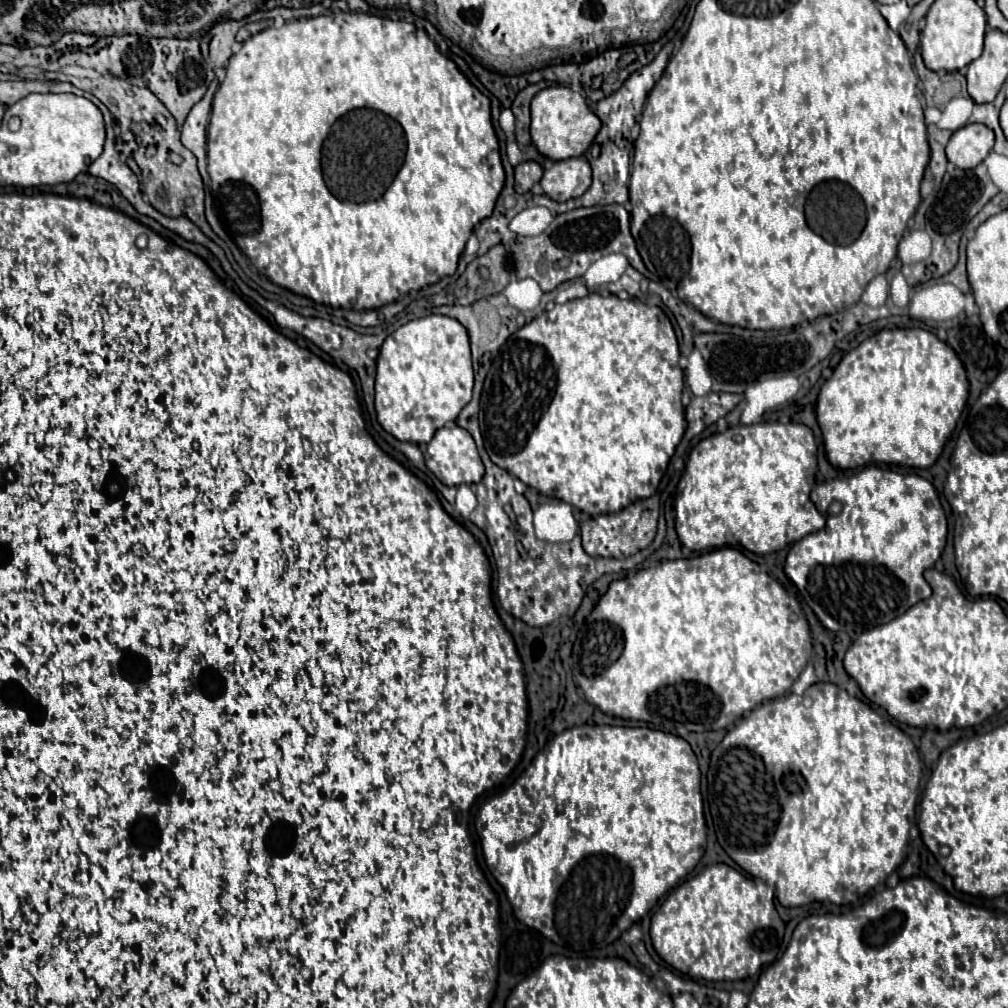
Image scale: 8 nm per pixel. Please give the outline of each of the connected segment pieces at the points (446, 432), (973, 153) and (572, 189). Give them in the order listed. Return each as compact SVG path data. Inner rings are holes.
M454 425L454 427L442 427L438 429L438 433L432 437L432 441L428 443L426 449L428 461L426 467L448 487L458 487L458 485L472 485L472 483L480 483L482 475L484 475L484 465L480 461L480 455L476 451L476 443L472 439L472 435Z
M966 125L952 133L946 145L946 157L958 169L978 167L994 147L994 131L986 125Z
M584 157L556 161L544 171L540 187L554 201L576 199L586 193L592 183L592 169Z

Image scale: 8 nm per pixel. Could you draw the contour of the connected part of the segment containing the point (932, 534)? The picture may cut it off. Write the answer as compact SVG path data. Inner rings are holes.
M870 465L856 475L820 483L810 493L810 499L816 509L826 515L826 527L806 535L790 547L784 573L824 629L846 631L850 637L858 637L868 629L890 623L912 605L932 595L930 585L924 579L924 571L940 557L946 545L948 529L944 509L930 481L918 475L900 475L896 471ZM832 503L840 505L838 515L828 515Z

